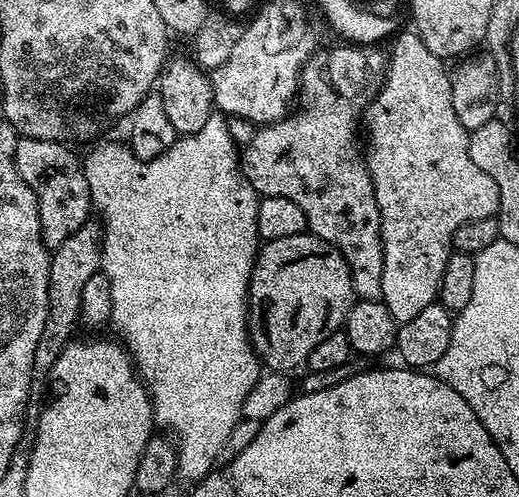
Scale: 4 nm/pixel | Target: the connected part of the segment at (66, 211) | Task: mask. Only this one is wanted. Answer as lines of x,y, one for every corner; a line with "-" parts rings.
19,138
16,145
16,165
20,177
38,198
38,216
42,239
47,248
59,247
80,225
88,222
92,215
90,190
86,180
83,160
65,142

